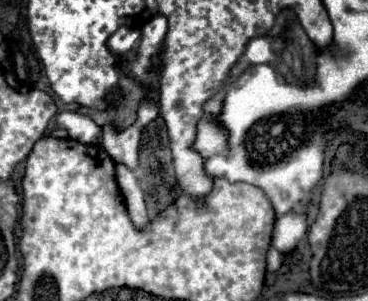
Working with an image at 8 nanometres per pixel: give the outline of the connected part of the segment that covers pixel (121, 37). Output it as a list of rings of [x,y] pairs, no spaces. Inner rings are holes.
[[[119,27],[107,41],[107,47],[115,53],[115,55],[123,55],[127,53],[141,37],[139,29],[131,29],[131,27]]]

